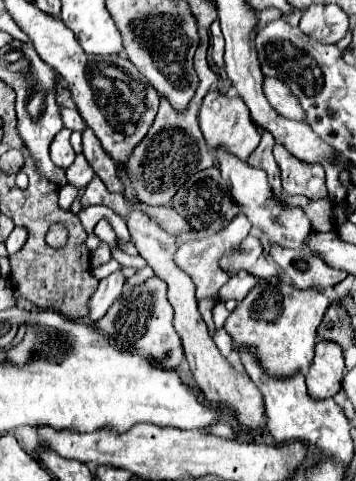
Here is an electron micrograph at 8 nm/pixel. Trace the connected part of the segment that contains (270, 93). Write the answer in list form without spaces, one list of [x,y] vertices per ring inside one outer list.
[[[265,77],[263,89],[265,89],[265,97],[279,115],[293,121],[305,121],[305,113],[303,107],[299,105],[299,99],[291,93],[291,89],[287,89],[287,85],[283,85],[283,81]]]

